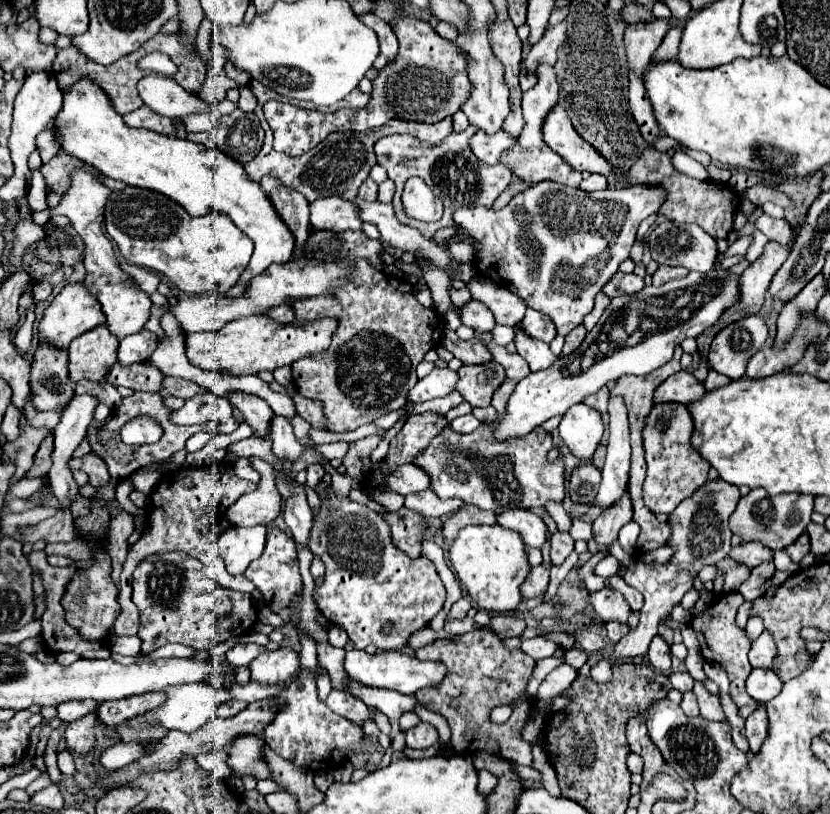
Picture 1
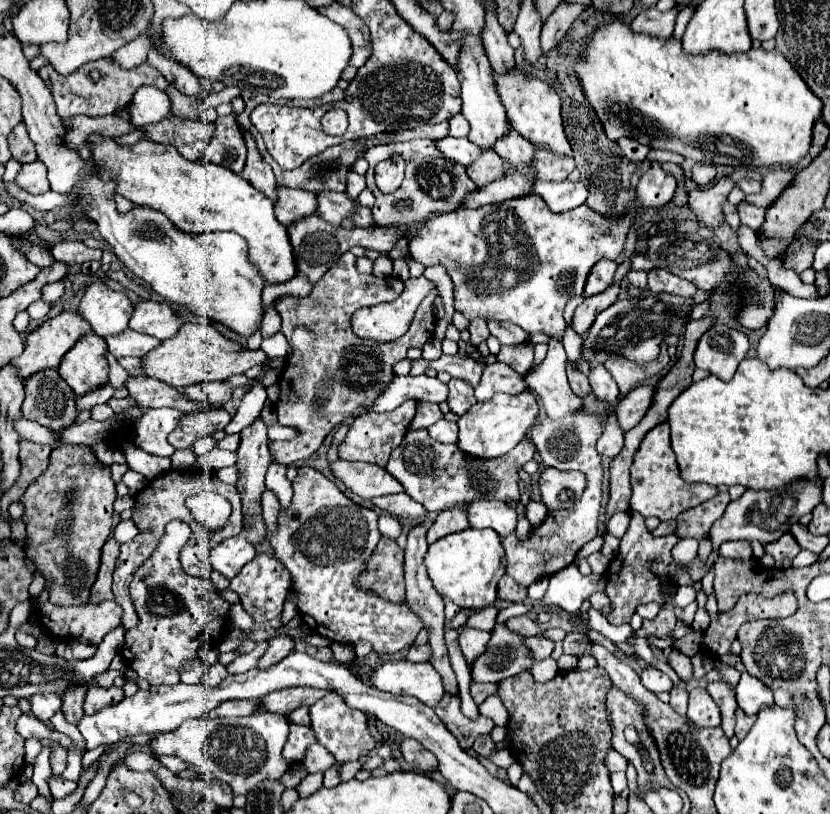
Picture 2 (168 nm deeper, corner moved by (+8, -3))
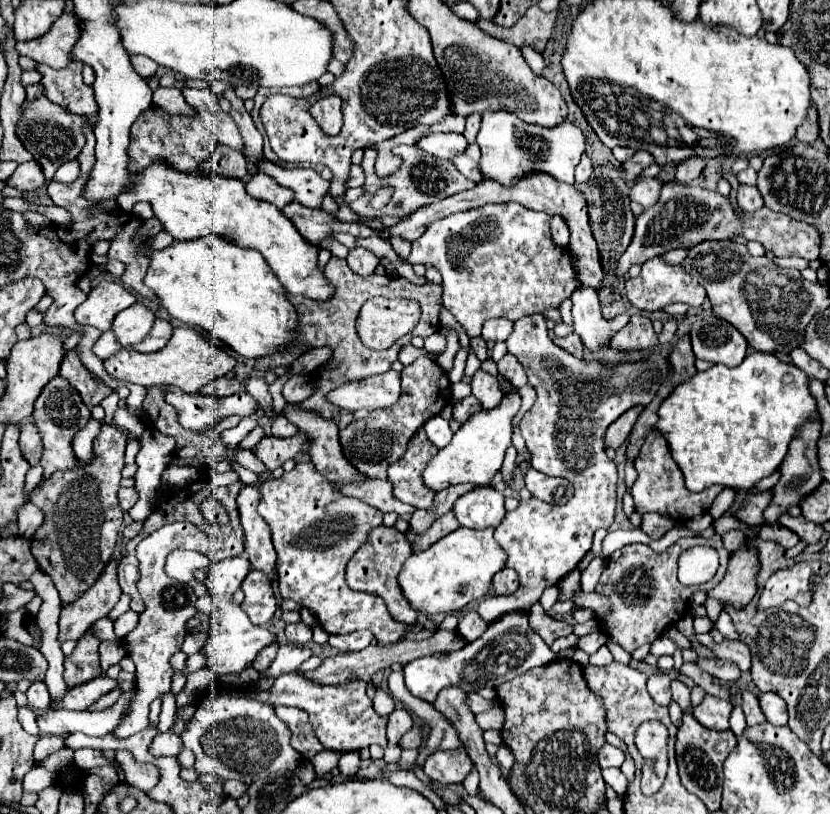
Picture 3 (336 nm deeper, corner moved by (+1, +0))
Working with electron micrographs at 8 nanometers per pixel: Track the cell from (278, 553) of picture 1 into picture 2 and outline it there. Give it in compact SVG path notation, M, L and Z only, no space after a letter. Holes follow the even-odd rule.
M256 554L254 560L250 560L240 572L238 576L230 582L230 588L240 596L240 602L244 606L244 610L258 622L268 622L274 620L276 616L282 614L282 606L286 600L286 594L292 586L292 576L288 574L288 570L284 568L284 564L274 556L274 554Z

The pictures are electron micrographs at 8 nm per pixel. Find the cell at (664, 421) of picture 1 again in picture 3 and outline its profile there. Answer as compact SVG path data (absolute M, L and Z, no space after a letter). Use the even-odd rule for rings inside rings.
M651 431L649 437L645 439L637 459L635 459L635 469L639 473L635 485L631 487L631 493L633 493L633 499L635 499L635 507L639 513L645 513L645 511L655 511L655 513L661 513L661 515L667 515L671 517L673 521L687 521L691 517L697 517L701 513L707 513L713 499L723 491L723 487L715 485L715 487L707 487L699 493L693 493L685 487L685 481L683 481L683 475L679 473L679 467L675 465L669 449L667 449L667 443L663 441L663 435L661 433L655 433Z

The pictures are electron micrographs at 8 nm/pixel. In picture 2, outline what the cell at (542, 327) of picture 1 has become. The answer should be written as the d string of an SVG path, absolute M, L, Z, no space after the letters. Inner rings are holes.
M528 340L524 344L516 344L516 346L502 346L498 352L498 360L516 368L516 372L520 372L524 376L528 366L532 366L532 362L534 362L534 342Z

